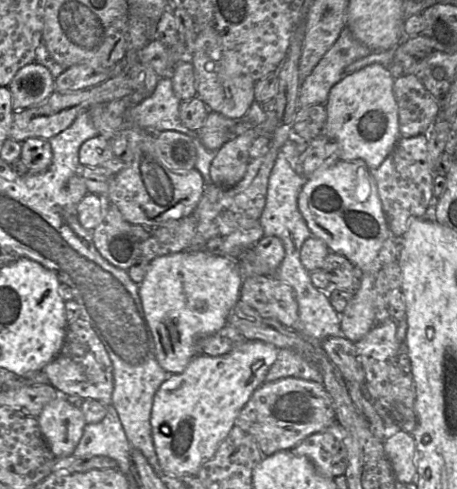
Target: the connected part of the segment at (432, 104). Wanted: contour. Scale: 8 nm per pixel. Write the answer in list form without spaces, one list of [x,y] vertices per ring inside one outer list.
[[[416,76],[394,79],[393,92],[398,107],[400,137],[425,134],[438,120],[441,108]]]

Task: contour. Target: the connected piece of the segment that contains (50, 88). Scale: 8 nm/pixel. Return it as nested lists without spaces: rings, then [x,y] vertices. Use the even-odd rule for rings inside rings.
[[[36,61],[21,68],[8,86],[13,111],[22,111],[44,102],[54,92],[54,81],[50,71]]]

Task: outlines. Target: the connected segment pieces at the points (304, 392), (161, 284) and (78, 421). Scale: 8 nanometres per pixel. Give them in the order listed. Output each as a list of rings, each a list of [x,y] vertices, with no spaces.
[[[285,377],[259,386],[240,411],[235,425],[254,437],[264,457],[280,450],[290,450],[307,436],[334,422],[333,401],[323,384]]]
[[[181,251],[155,257],[150,262],[138,292],[154,338],[156,359],[169,375],[182,373],[190,361],[200,355],[200,341],[227,325],[230,310],[240,300],[243,280],[237,259],[207,251]]]
[[[60,395],[45,405],[37,419],[54,456],[72,456],[87,424],[82,409],[73,406]]]

